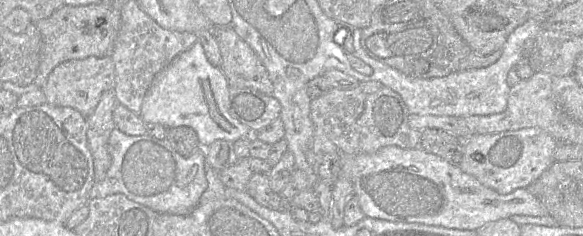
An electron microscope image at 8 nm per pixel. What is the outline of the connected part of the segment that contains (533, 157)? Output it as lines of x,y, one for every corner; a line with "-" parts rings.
538,127
472,135
463,140
464,152
458,167
485,187
505,195
519,188
527,188
539,178
555,162
554,152
559,144
551,134

